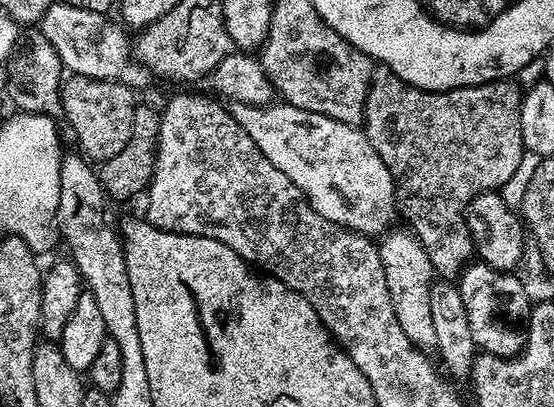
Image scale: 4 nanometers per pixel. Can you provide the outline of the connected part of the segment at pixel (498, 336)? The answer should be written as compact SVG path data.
M479 260L465 266L458 275L462 304L466 304L466 320L470 320L470 336L474 336L474 344L485 354L514 358L524 348L528 316L534 302L528 299L523 280L516 276L506 270L490 268Z

